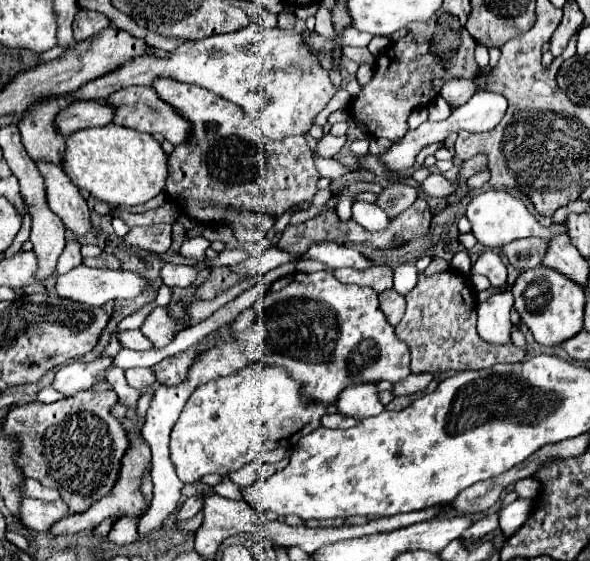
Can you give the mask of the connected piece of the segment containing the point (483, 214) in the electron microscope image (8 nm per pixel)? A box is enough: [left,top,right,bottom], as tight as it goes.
[466,189,566,247]

